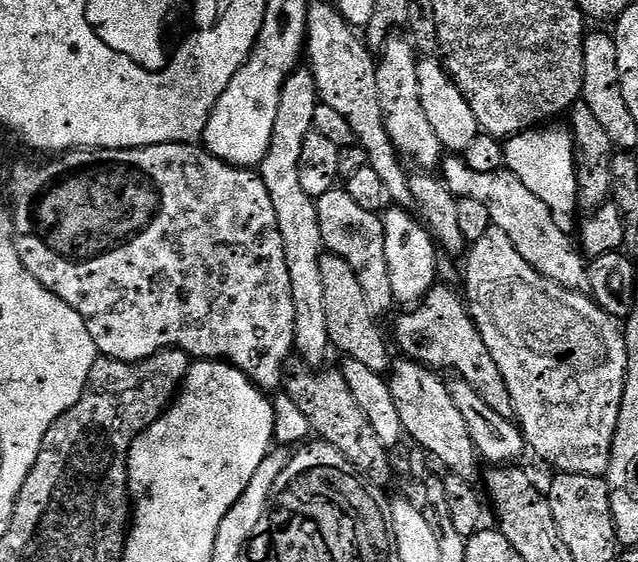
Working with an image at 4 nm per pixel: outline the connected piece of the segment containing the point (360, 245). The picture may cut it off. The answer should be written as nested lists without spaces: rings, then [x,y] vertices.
[[[336,189],[318,199],[317,221],[321,221],[324,248],[330,254],[349,261],[353,273],[357,273],[357,281],[365,292],[365,301],[369,301],[369,309],[376,313],[396,310],[393,284],[389,282],[389,261],[385,261],[385,229],[382,218],[369,213],[369,209],[361,209],[361,205],[356,205],[346,189]]]

